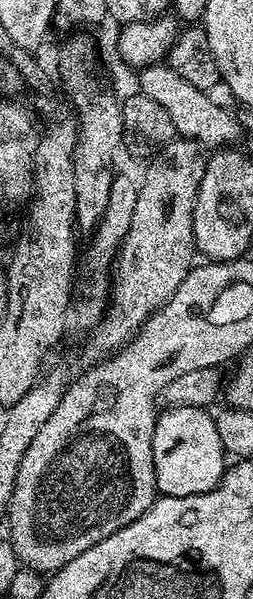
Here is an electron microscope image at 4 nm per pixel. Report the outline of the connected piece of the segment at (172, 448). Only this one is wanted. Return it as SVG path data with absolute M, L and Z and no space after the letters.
M170 405L157 415L153 429L153 463L158 495L166 498L211 492L221 483L227 455L221 447L216 417L200 406Z

